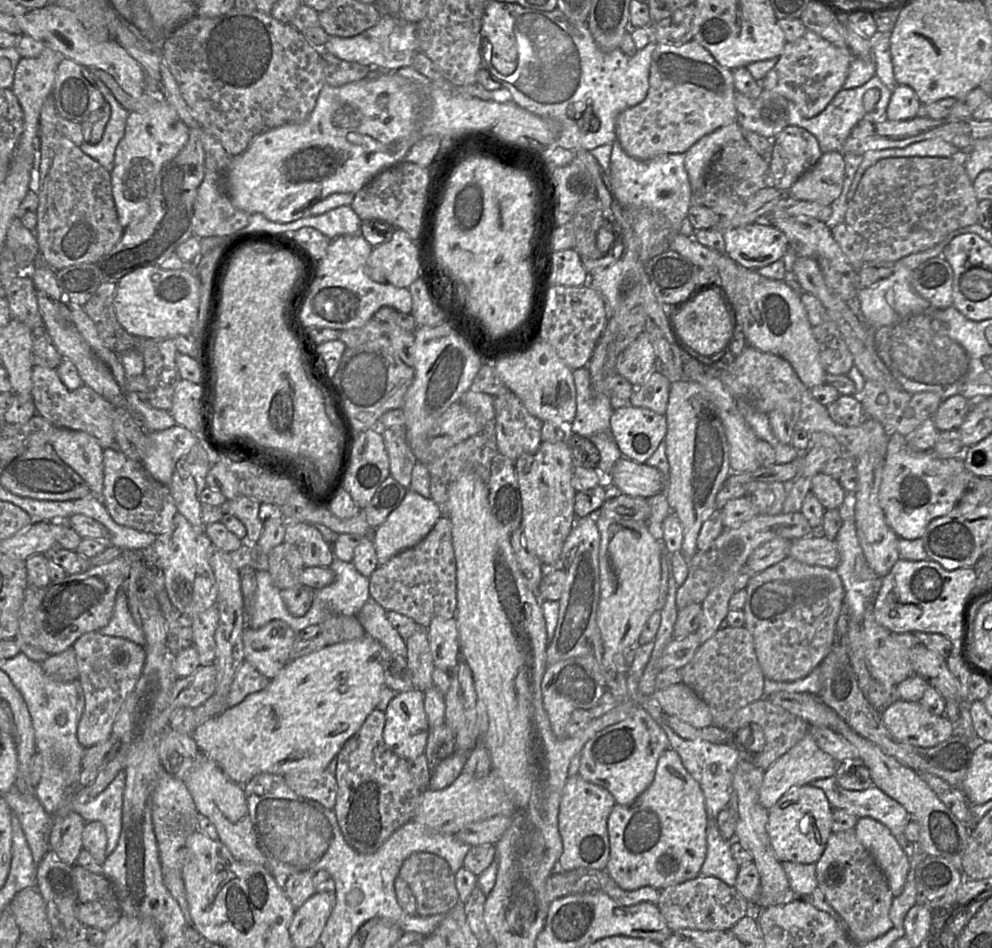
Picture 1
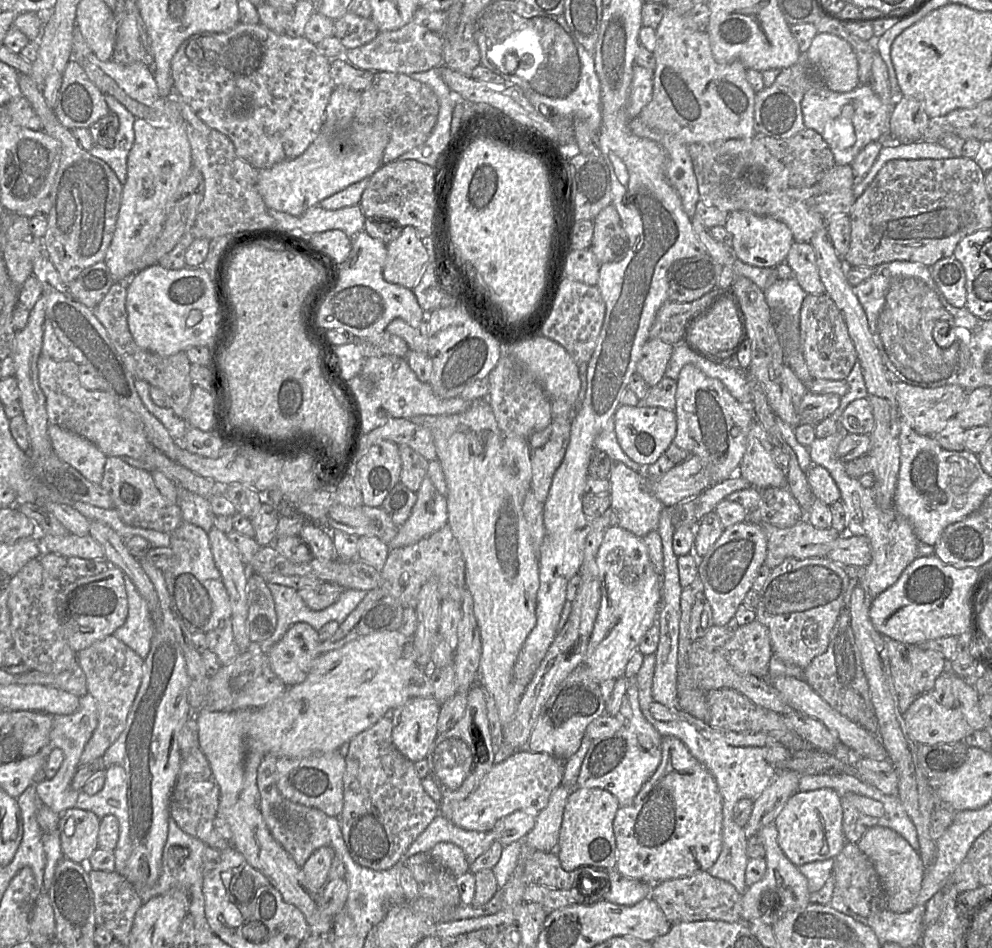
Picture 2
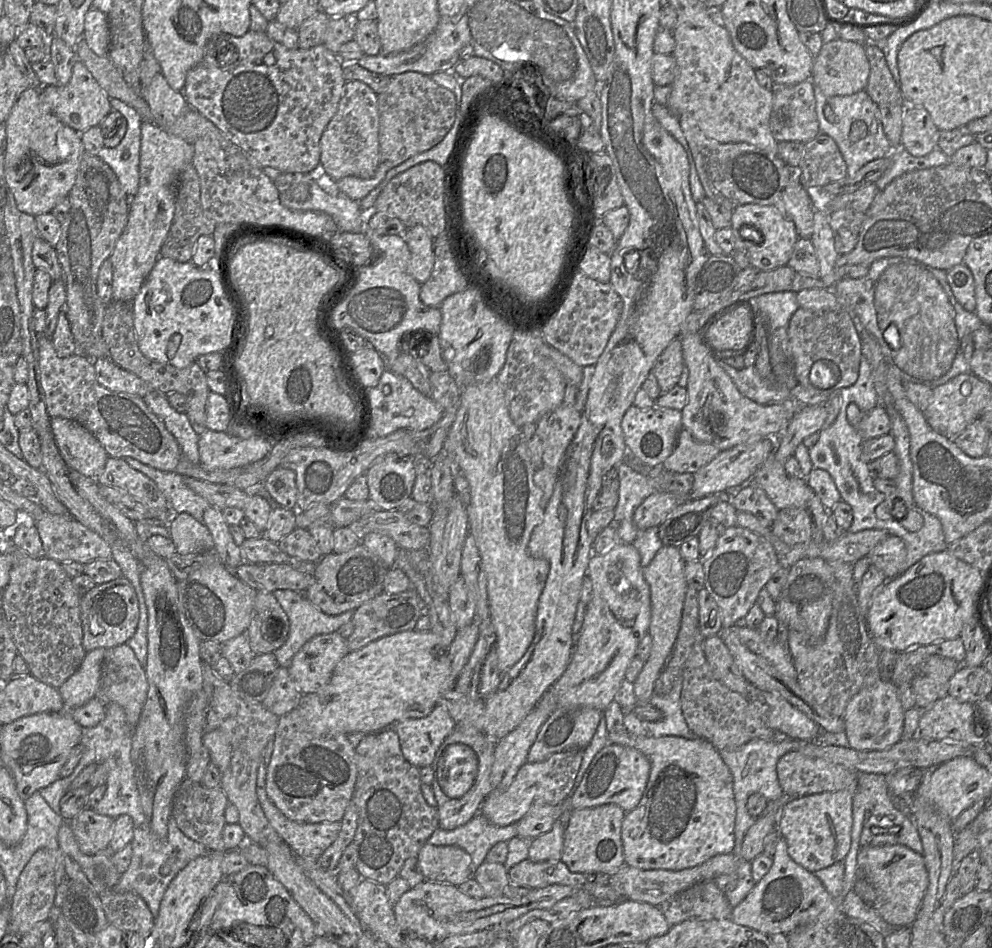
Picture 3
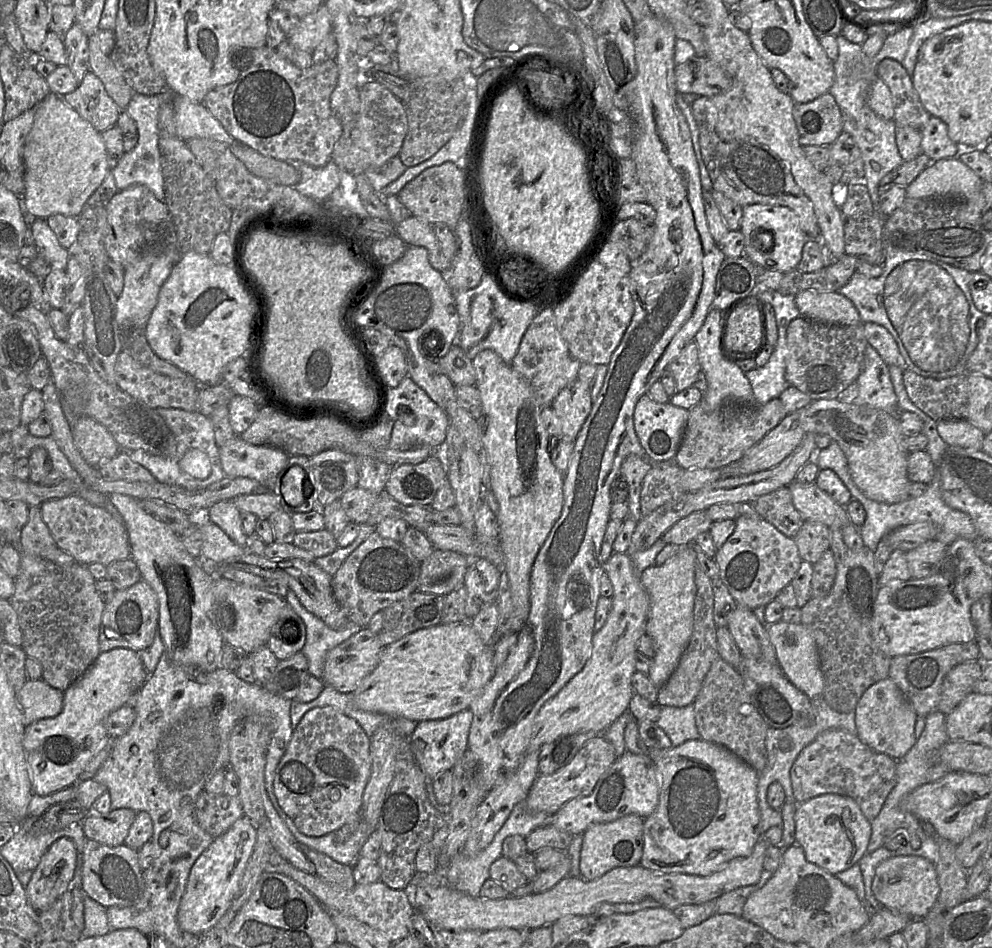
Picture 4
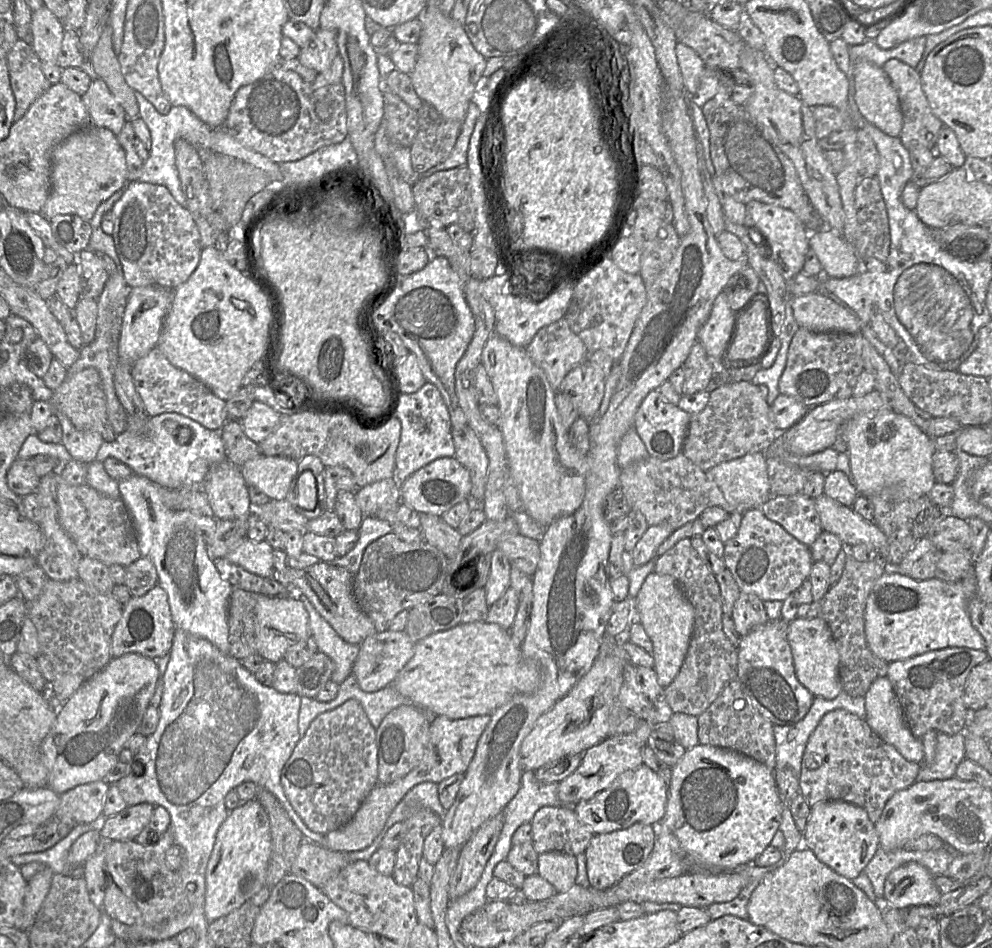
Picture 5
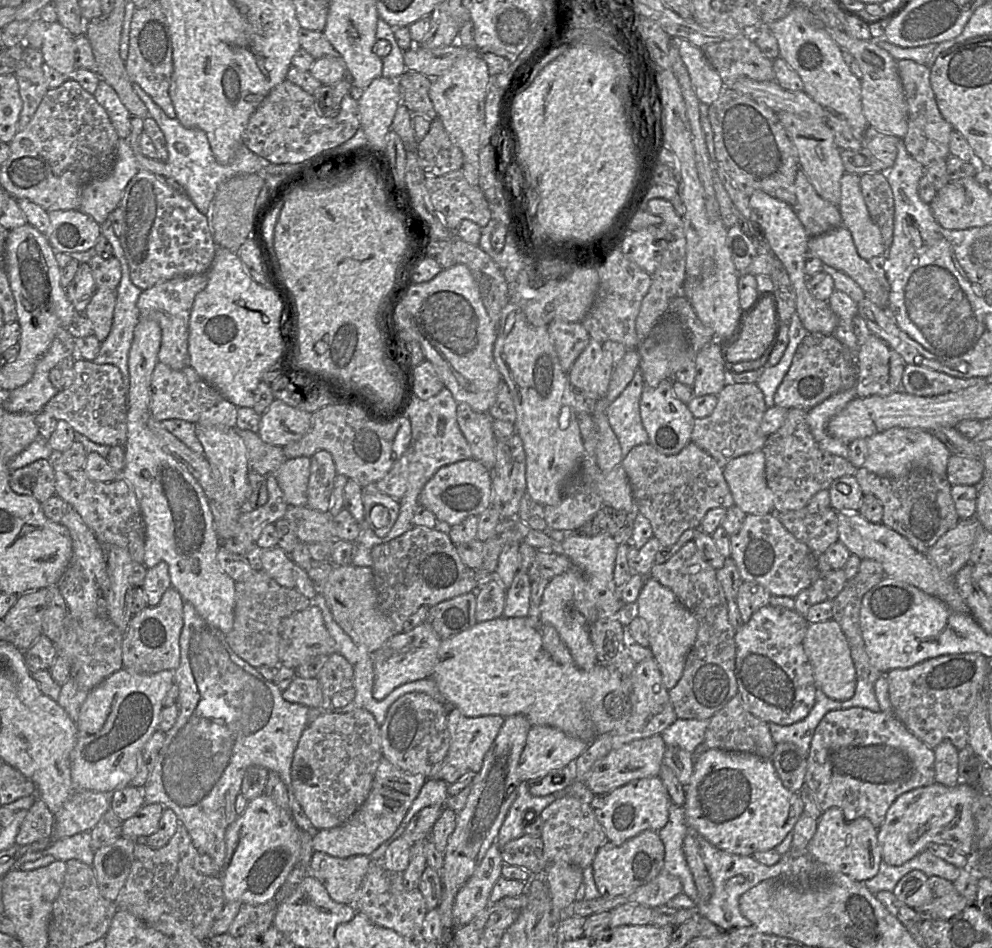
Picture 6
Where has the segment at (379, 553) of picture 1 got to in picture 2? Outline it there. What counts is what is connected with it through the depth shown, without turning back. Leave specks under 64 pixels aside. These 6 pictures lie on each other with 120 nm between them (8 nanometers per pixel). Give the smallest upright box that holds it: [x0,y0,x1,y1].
[388,477,448,549]

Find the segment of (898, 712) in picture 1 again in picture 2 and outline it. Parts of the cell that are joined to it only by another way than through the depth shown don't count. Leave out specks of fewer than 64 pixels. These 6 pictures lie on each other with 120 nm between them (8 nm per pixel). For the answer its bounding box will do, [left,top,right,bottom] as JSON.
[902,693,975,744]

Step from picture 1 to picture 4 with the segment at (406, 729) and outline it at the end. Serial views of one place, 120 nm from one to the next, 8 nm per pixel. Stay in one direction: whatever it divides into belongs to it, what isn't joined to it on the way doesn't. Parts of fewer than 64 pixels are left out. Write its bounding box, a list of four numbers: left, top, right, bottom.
[409,709,473,781]

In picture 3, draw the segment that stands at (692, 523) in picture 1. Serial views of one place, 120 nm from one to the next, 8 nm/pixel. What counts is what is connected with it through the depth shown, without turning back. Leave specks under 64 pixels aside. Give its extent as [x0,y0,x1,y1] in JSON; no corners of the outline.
[678,333,810,451]

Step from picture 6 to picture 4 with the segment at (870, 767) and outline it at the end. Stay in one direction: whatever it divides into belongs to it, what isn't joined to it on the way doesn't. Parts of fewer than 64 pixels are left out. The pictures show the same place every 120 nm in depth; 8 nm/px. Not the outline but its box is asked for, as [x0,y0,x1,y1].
[790,729,898,821]

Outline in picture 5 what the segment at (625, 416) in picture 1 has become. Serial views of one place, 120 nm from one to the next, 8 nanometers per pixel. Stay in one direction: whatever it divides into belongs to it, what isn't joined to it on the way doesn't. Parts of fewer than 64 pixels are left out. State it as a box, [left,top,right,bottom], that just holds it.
[634,390,691,460]

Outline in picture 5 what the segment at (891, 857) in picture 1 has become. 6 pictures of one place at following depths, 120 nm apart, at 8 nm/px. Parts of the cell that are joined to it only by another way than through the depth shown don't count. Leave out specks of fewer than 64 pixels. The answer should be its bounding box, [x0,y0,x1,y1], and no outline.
[883,862,941,909]

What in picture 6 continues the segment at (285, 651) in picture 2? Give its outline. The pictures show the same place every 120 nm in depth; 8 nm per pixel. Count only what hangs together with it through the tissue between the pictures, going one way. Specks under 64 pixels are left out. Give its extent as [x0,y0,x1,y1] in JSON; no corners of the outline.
[371,622,440,700]

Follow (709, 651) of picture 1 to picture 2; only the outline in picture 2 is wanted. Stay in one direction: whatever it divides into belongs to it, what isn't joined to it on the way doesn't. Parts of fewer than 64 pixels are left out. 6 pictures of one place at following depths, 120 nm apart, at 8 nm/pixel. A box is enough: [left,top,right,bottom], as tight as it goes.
[717,620,772,678]

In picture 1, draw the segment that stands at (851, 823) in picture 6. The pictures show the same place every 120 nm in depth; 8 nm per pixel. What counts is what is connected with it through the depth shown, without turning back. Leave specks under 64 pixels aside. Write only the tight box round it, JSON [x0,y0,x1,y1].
[767,784,833,864]

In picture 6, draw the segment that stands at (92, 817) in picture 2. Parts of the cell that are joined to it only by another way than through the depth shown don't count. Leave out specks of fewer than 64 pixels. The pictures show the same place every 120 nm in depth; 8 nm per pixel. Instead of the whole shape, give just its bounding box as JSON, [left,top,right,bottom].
[121,803,164,840]

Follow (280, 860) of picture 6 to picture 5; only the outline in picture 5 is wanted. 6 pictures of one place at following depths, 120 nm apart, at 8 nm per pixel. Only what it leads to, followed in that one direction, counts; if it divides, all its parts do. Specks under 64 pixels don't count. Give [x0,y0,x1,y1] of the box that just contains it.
[204,799,270,923]

